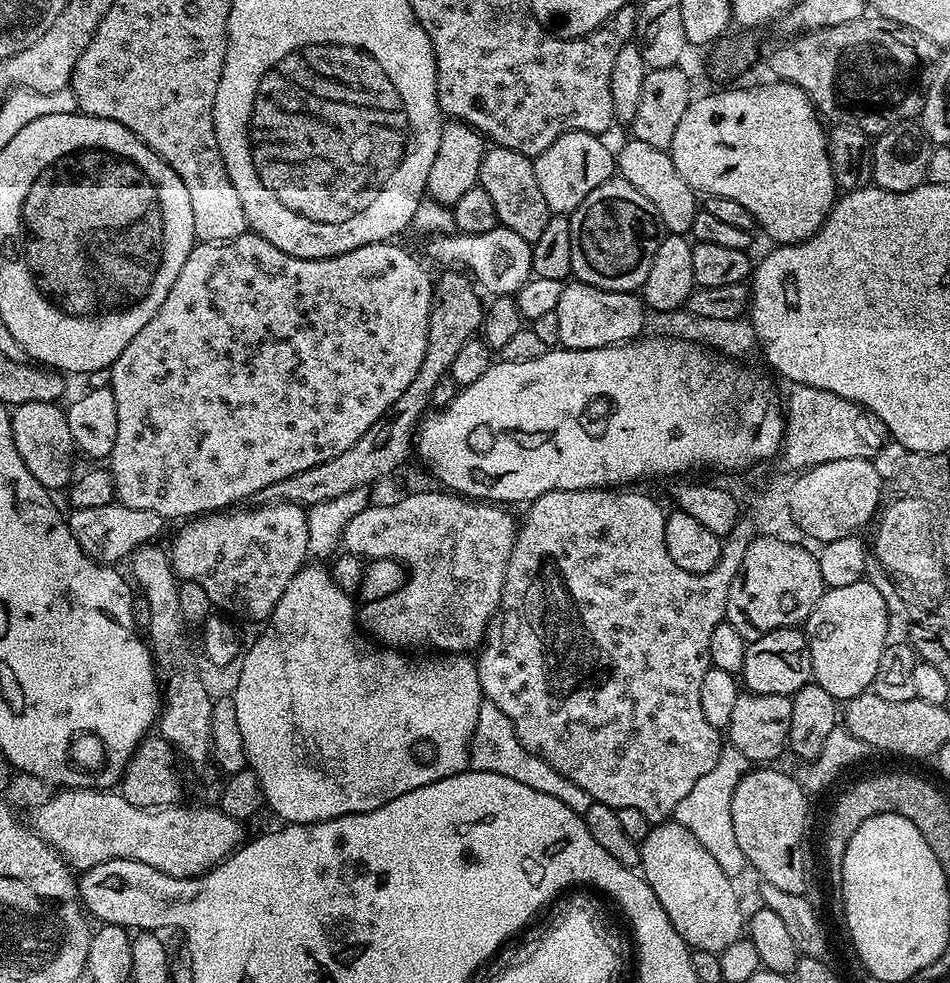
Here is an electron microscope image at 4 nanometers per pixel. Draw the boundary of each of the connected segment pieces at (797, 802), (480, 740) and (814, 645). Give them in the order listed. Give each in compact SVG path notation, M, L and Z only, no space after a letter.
M776 766L753 767L734 790L734 802L730 802L730 818L734 818L734 838L738 838L742 854L746 854L749 869L753 873L756 871L763 883L778 886L778 890L786 890L786 894L802 896L809 888L810 868L806 863L804 834L810 828L809 793L797 777L796 780L779 772Z
M496 712L493 715L492 724L481 722L474 726L472 745L468 747L468 763L473 772L489 772L490 774L502 774L506 778L514 778L514 782L522 782L522 786L530 786L530 790L538 790L541 794L550 794L550 798L558 798L570 810L584 814L590 810L593 801L582 786L574 786L570 778L558 774L554 766L547 764L542 758L530 754L522 742L518 742L518 734L506 714Z
M868 578L854 582L850 586L825 590L806 621L808 649L815 683L820 684L822 690L826 690L826 694L830 694L838 702L847 702L869 691L874 682L874 674L878 674L878 662L890 640L888 624L890 624L890 617L887 604L883 602L882 596Z

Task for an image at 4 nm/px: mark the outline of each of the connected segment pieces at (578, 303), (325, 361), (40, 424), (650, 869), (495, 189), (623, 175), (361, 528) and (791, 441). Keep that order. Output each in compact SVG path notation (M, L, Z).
M579 282L565 283L562 298L558 298L556 313L558 314L560 344L574 350L590 350L591 348L605 348L611 344L624 344L628 340L637 339L646 328L646 308L639 295L630 292L602 290L598 286L590 286Z
M251 230L236 240L227 240L221 244L197 243L190 250L190 258L186 258L186 266L182 266L174 286L170 286L170 294L166 294L166 302L162 302L162 306L158 306L158 314L154 314L154 318L150 318L150 322L146 322L146 326L142 326L142 330L138 330L138 334L134 334L134 338L130 338L126 350L122 350L122 354L118 354L118 358L112 363L110 369L110 375L112 375L110 387L114 394L114 403L118 405L118 438L114 438L114 450L110 457L110 471L116 491L116 500L134 510L154 510L154 514L165 518L171 518L171 516L195 518L231 509L233 506L239 505L236 503L246 499L247 496L259 497L260 492L266 490L266 486L270 486L274 482L282 482L294 474L302 474L302 470L310 470L310 466L330 462L330 458L338 458L338 454L350 450L350 446L354 446L354 442L358 442L358 438L362 438L362 434L366 434L366 430L370 430L370 426L374 426L374 422L378 422L378 418L382 418L382 414L386 414L386 410L390 410L390 406L394 406L394 402L398 402L398 398L402 398L406 386L410 386L410 382L414 382L414 374L418 374L418 366L422 366L422 358L426 358L426 338L430 326L433 287L433 277L428 277L427 270L406 249L399 248L396 242L358 246L358 250L350 250L346 254L338 254L330 258L314 258L313 260L294 258L290 254L278 250L278 246L270 246L270 242L266 242L266 238L257 236Z
M26 402L11 409L14 446L18 446L18 454L22 462L26 462L26 470L30 470L30 474L34 474L34 478L49 490L67 489L73 483L72 463L78 457L74 438L70 438L68 413L60 407L59 403Z
M675 822L651 825L638 845L642 879L654 890L654 898L662 902L666 918L670 918L674 930L678 930L689 949L719 954L741 939L746 928L746 912L740 909L733 877L722 874L722 866L714 862L706 846L686 826Z
M489 147L481 160L478 184L486 190L486 194L490 194L497 221L503 227L514 230L514 234L519 234L529 242L542 235L550 213L546 198L542 198L542 189L538 187L538 178L534 178L534 166L529 157L518 154L518 150Z
M628 138L620 152L618 148L615 157L619 179L630 182L638 194L643 194L652 203L661 229L674 236L687 237L694 226L694 214L698 211L698 193L688 185L686 178L682 178L682 174L678 174L671 151Z
M447 490L440 492L412 492L404 494L400 502L388 506L364 506L359 512L350 518L350 522L344 526L344 535L342 537L342 548L344 552L352 552L353 555L368 560L390 559L396 560L403 565L406 579L403 585L395 592L390 594L384 600L367 601L359 609L358 624L361 629L373 641L381 645L397 650L435 650L440 654L472 654L479 649L484 642L484 634L488 631L488 623L493 616L497 615L500 599L502 598L502 586L506 578L506 566L510 562L510 554L514 550L516 541L516 529L518 527L517 517L512 517L507 512L507 507L501 506L496 502L477 502L472 498L463 498L458 494L453 494Z
M805 384L795 385L791 389L793 392L789 394L788 400L786 396L786 411L784 414L784 443L780 445L778 453L779 459L784 459L783 467L788 470L807 470L818 466L820 463L834 462L835 459L856 458L869 459L876 458L876 455L884 448L884 440L886 441L886 429L884 423L877 418L874 413L869 412L867 408L863 408L861 404L850 402L846 398L838 398L838 394L830 394L830 390L818 390L814 386L806 386Z

